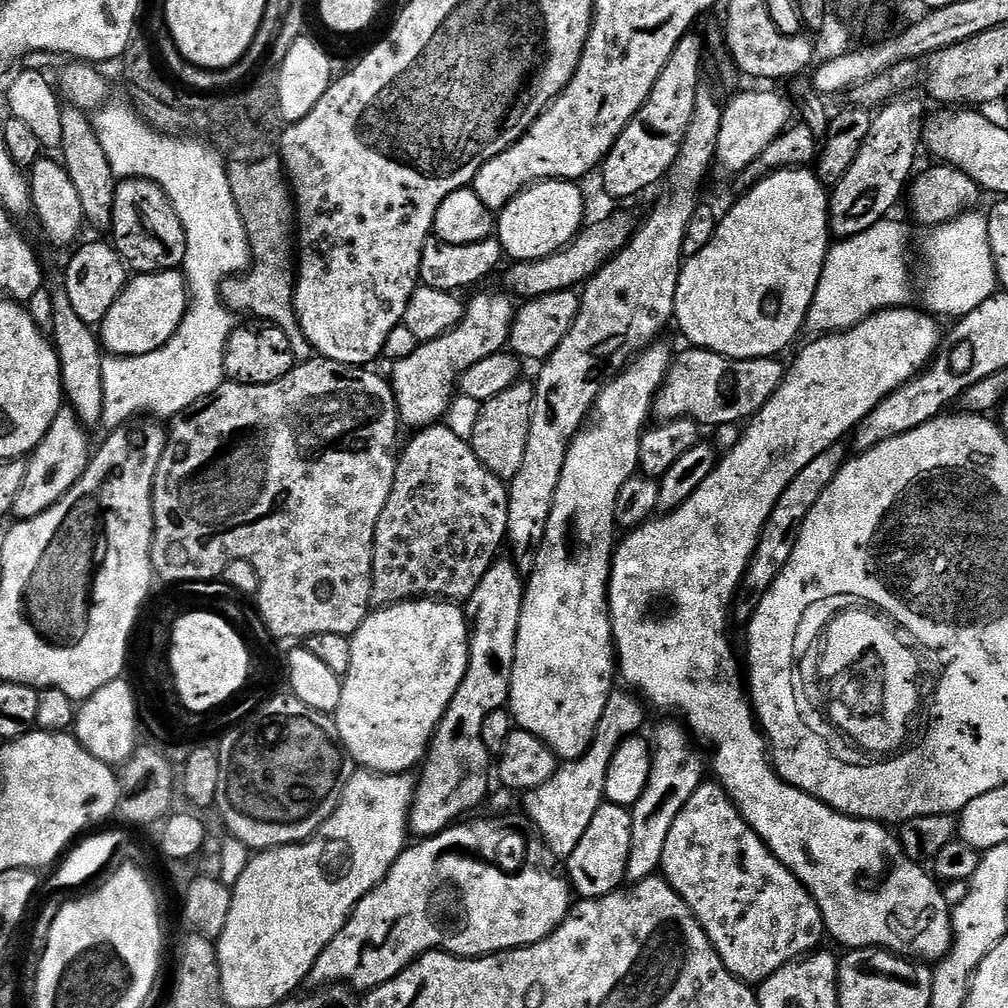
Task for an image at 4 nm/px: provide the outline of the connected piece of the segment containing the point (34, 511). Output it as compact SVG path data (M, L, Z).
M71 406L61 407L46 438L42 438L27 461L26 478L22 478L22 486L18 489L18 498L14 498L11 511L17 521L38 518L38 514L50 510L50 506L57 504L82 478L94 455L93 449L88 449L88 436L84 431L85 425L78 419L75 409Z

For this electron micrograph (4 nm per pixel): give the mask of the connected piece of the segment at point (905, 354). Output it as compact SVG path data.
M912 307L888 308L885 312L876 312L863 323L854 328L848 328L845 332L824 334L813 339L816 340L813 344L806 345L797 354L792 368L790 364L785 373L782 386L772 395L770 402L766 402L766 406L762 406L762 410L752 417L750 423L743 429L739 442L723 453L722 459L710 474L710 478L706 478L706 482L702 482L702 486L698 486L698 490L694 490L694 494L690 494L688 501L682 506L678 506L675 512L666 512L647 520L640 527L631 529L625 535L628 537L621 544L619 541L615 545L612 554L612 573L608 579L608 613L612 619L612 641L616 644L615 661L618 665L619 679L624 679L629 684L625 685L639 693L649 705L652 703L654 707L661 708L664 712L680 711L684 715L682 720L689 733L697 741L699 741L698 739L705 740L712 747L710 772L711 775L712 772L716 775L713 776L715 783L724 789L724 793L731 798L732 804L740 811L743 820L756 831L758 838L762 838L762 842L780 859L782 866L790 869L812 893L814 902L824 919L825 933L829 937L833 936L838 943L845 944L845 949L848 950L871 946L895 952L905 958L915 958L920 962L938 962L952 946L952 913L949 901L944 901L944 896L940 893L941 885L927 871L924 873L925 869L921 865L905 856L899 839L893 833L891 836L888 833L891 831L883 823L875 820L857 820L855 816L846 816L842 812L836 812L829 804L823 804L818 797L790 786L776 773L776 769L770 763L770 745L763 731L758 727L756 713L746 691L745 681L742 679L741 661L740 664L736 661L732 640L728 637L728 615L731 614L732 608L734 612L734 601L740 591L740 583L747 572L754 550L758 546L762 530L766 526L778 498L782 498L782 490L786 490L786 486L790 486L790 482L794 482L794 474L798 474L798 470L802 470L802 466L814 462L814 458L818 458L818 454L822 454L833 444L841 443L845 439L843 436L848 431L849 435L863 422L866 414L870 414L870 410L874 410L874 406L878 406L878 402L885 400L891 392L898 390L908 380L913 380L919 372L924 371L932 363L933 356L940 351L942 347L941 321L927 311L925 311L926 313L919 312L918 309Z

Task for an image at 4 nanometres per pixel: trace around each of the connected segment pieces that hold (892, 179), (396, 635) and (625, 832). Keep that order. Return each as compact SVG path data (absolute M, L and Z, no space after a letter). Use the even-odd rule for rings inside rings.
M904 94L893 98L875 113L868 141L858 150L850 170L835 181L828 202L828 227L837 241L854 238L889 219L892 207L905 195L917 171L916 151L922 148L926 123L924 104L914 97Z
M421 598L418 600L403 600L401 604L389 604L377 607L369 611L368 616L358 626L358 630L350 637L350 670L342 678L342 698L338 702L334 713L336 729L344 743L344 751L353 761L356 760L361 769L370 772L385 772L386 774L408 774L423 761L428 754L428 748L432 744L432 735L436 733L436 727L442 722L462 678L466 674L468 665L468 638L470 624L466 619L466 612L459 603L445 602L439 598Z
M607 802L601 804L594 818L590 818L586 834L582 834L578 846L574 846L566 858L566 879L577 897L597 900L617 891L623 885L620 883L625 883L630 858L631 825L632 813L629 809Z

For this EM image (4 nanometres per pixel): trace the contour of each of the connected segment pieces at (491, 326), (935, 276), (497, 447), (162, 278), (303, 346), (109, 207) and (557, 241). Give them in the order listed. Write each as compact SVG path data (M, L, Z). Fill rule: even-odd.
M479 292L475 293L477 296L472 301L467 301L466 311L458 326L438 338L421 342L410 358L402 358L391 365L390 383L392 393L396 395L400 418L412 430L441 423L448 415L448 407L454 399L454 385L462 373L470 370L474 362L482 362L482 358L490 358L490 354L509 347L512 320L517 310L517 305L512 304L513 297L504 292Z
M969 210L949 224L939 225L933 232L936 233L932 236L932 249L928 252L928 260L932 263L932 281L928 284L932 291L931 311L940 318L959 318L970 314L970 310L978 310L986 298L998 291L987 215Z
M518 382L502 394L483 401L478 414L478 426L474 426L471 446L474 454L502 481L510 482L522 467L526 455L526 440L530 438L530 424L534 414L536 390L531 383Z
M180 270L136 274L98 326L100 343L113 356L145 356L170 342L190 305L187 279Z
M279 155L265 160L240 160L228 164L228 177L238 206L238 214L246 226L250 267L243 274L228 277L220 283L220 298L233 313L245 312L248 318L278 326L290 338L297 361L313 355L312 343L304 336L296 313L296 277L298 264L294 253L298 248L298 221L294 193L286 179L286 169Z
M75 106L64 108L62 138L64 139L62 160L68 173L74 178L74 186L78 189L78 195L82 197L85 221L91 227L93 224L96 228L111 229L118 178L110 166L110 158L106 158L106 150L102 150L102 142L96 133L96 125L85 109Z
M542 180L519 192L498 213L495 235L509 261L541 260L560 251L585 227L584 192L570 180Z

